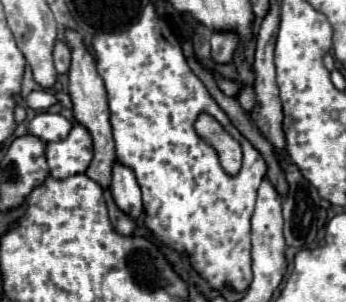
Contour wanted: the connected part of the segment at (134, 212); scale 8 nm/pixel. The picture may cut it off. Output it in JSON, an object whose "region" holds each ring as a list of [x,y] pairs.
{"region":[[[119,161],[113,163],[113,181],[111,181],[111,193],[121,211],[137,219],[141,215],[143,203],[141,203],[141,189],[137,185],[137,179],[133,171]]]}

